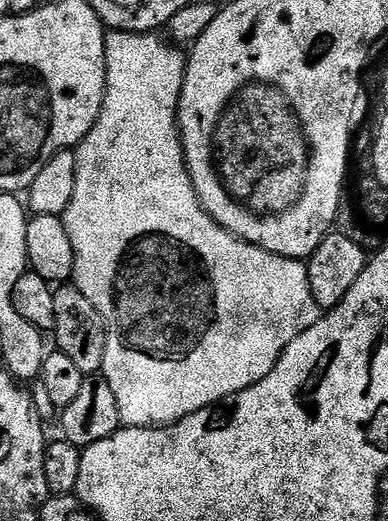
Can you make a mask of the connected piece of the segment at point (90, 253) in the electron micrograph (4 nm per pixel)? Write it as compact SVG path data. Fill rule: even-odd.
M109 31L104 38L106 46L106 90L102 110L86 138L77 144L76 181L74 182L74 198L70 198L70 206L62 217L66 226L66 234L70 234L72 247L71 279L90 302L98 310L108 329L106 342L106 358L102 374L106 382L110 382L110 390L114 390L114 398L118 398L118 414L121 425L129 428L158 428L166 424L177 424L182 418L194 414L212 404L220 404L226 398L262 382L270 370L278 362L278 358L294 342L294 338L302 335L307 328L320 321L322 309L314 302L310 294L310 278L308 266L303 259L291 260L288 256L279 256L253 244L247 244L222 227L200 205L198 194L192 185L188 167L184 161L184 147L180 142L180 126L176 122L176 111L180 105L180 95L184 85L184 69L186 56L175 43L169 42L163 35L151 32L114 32Z

